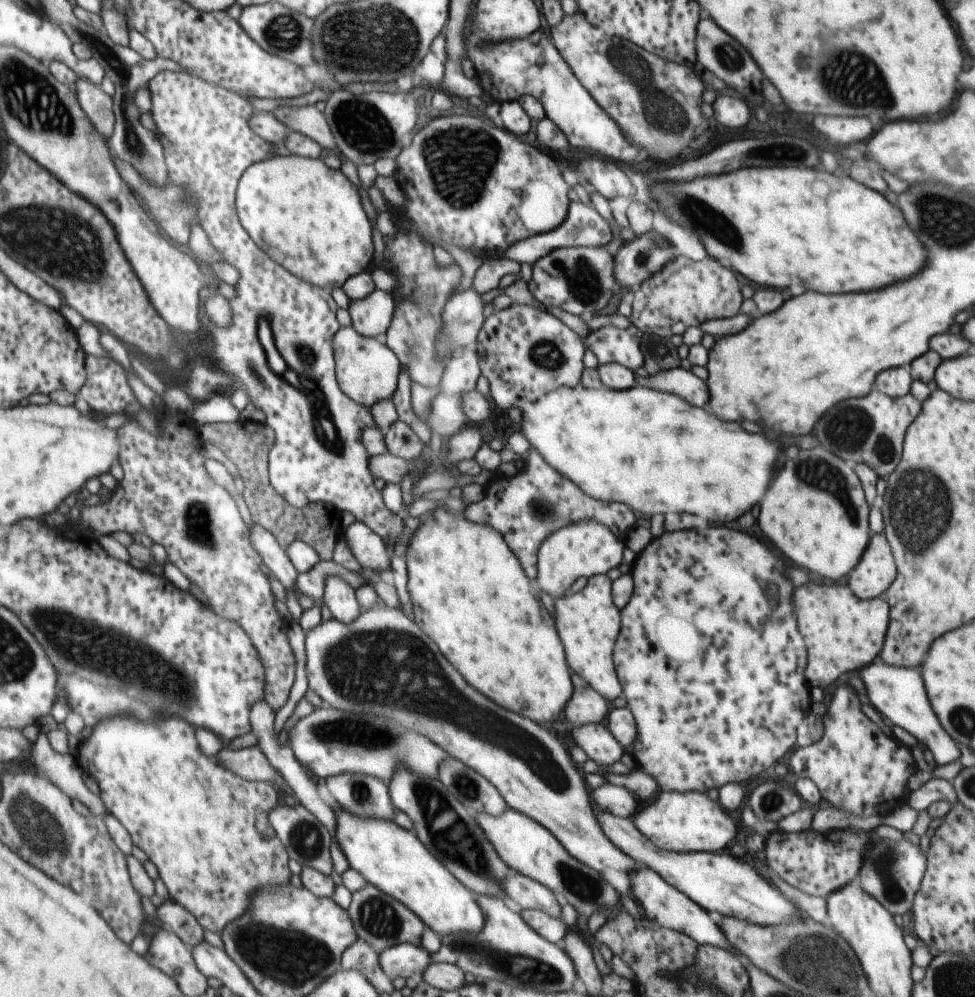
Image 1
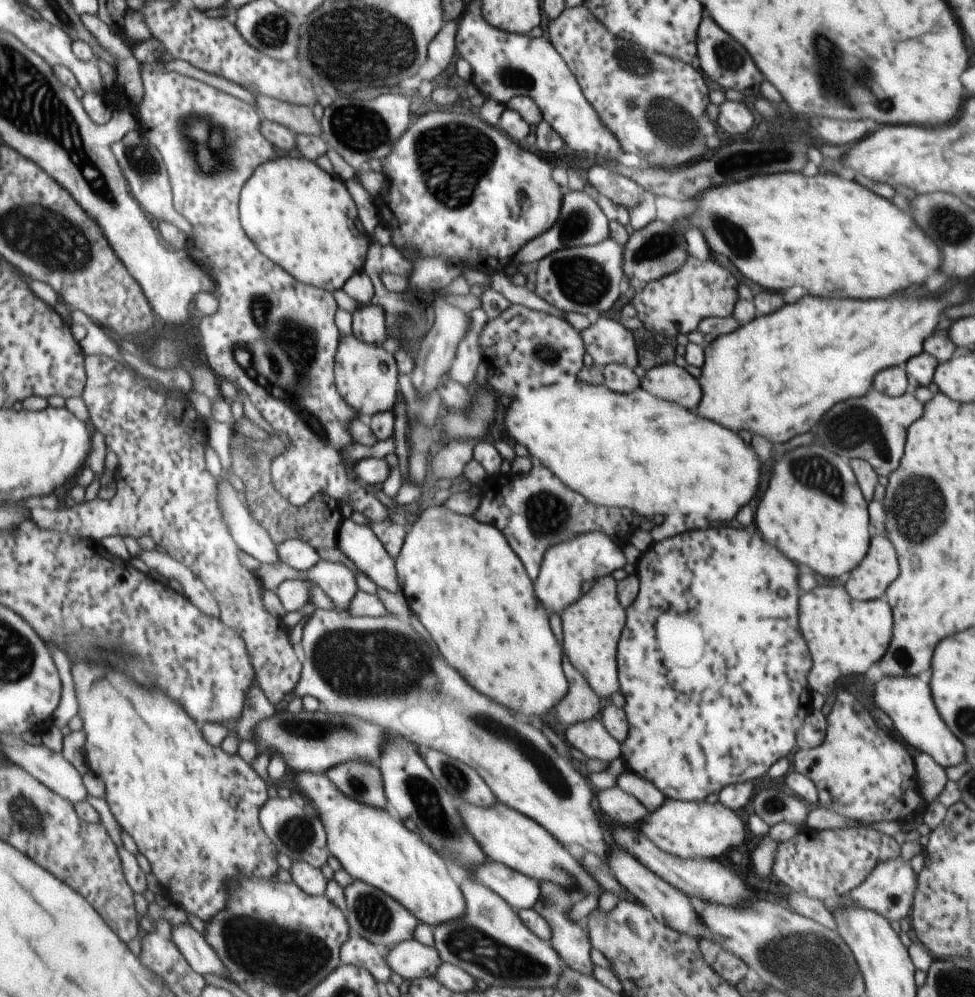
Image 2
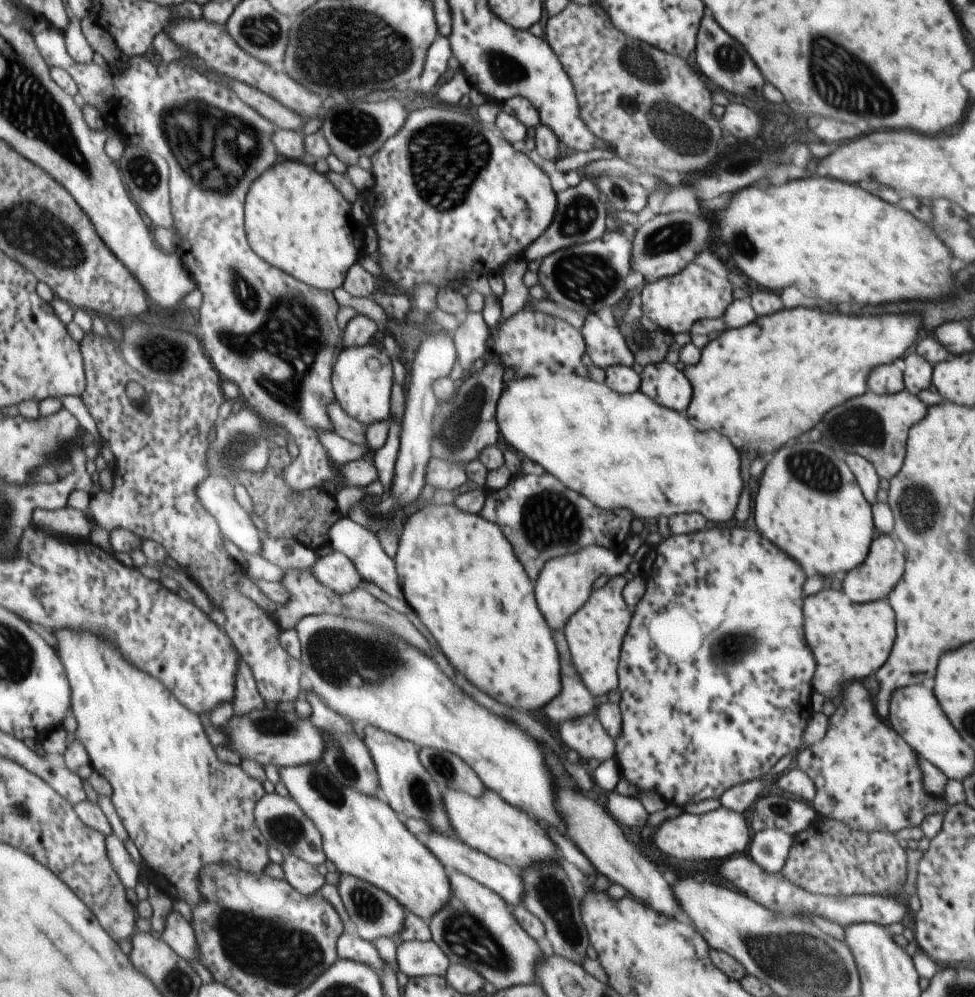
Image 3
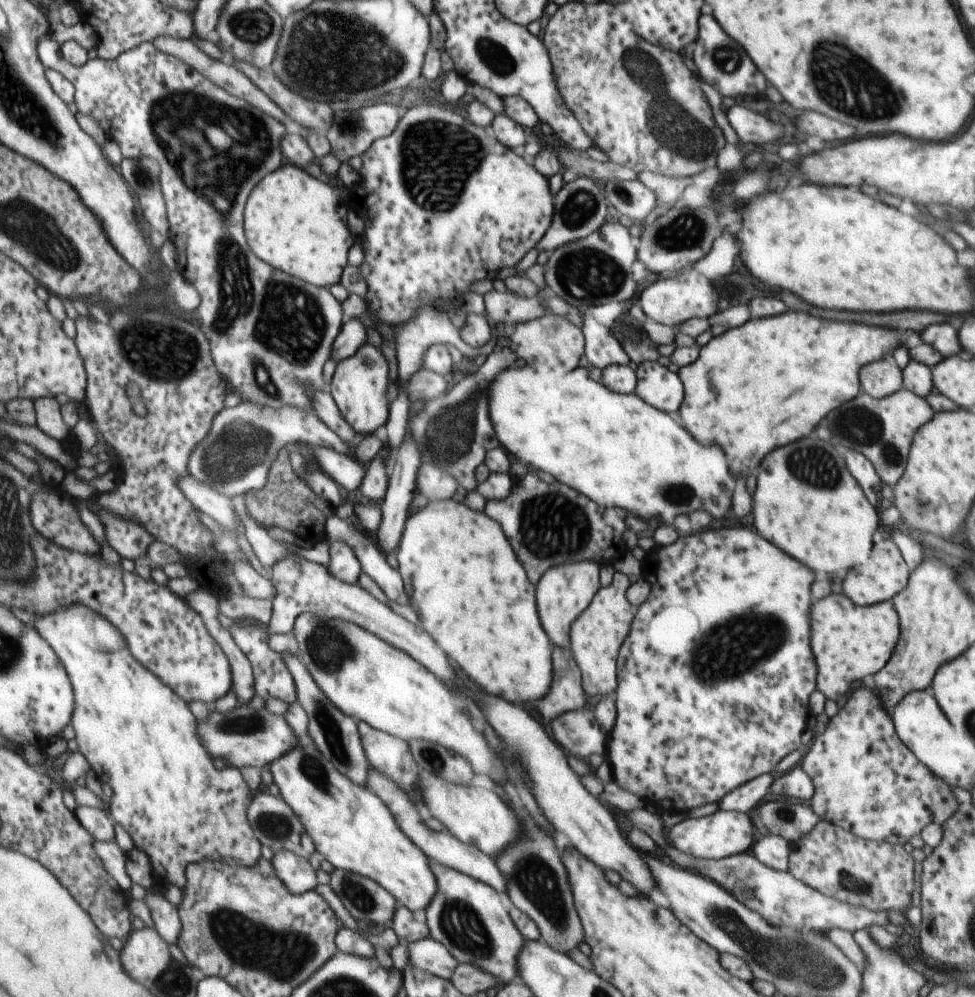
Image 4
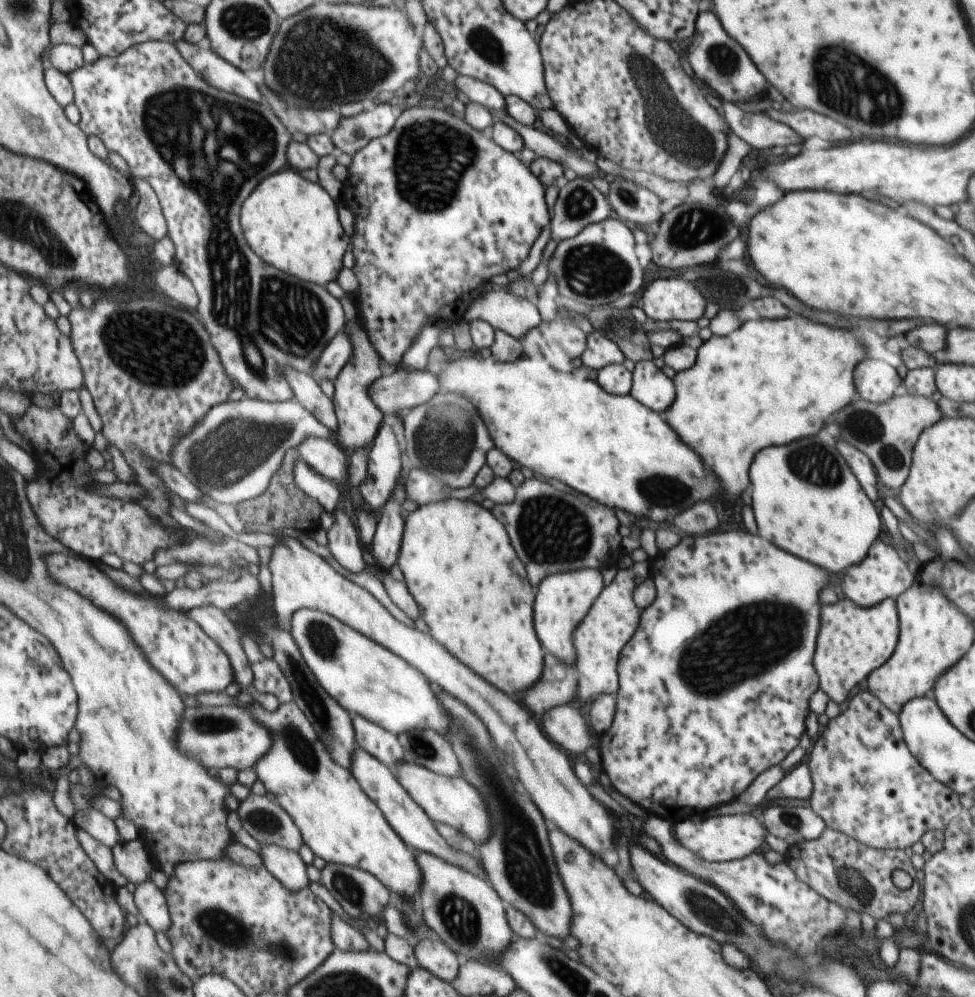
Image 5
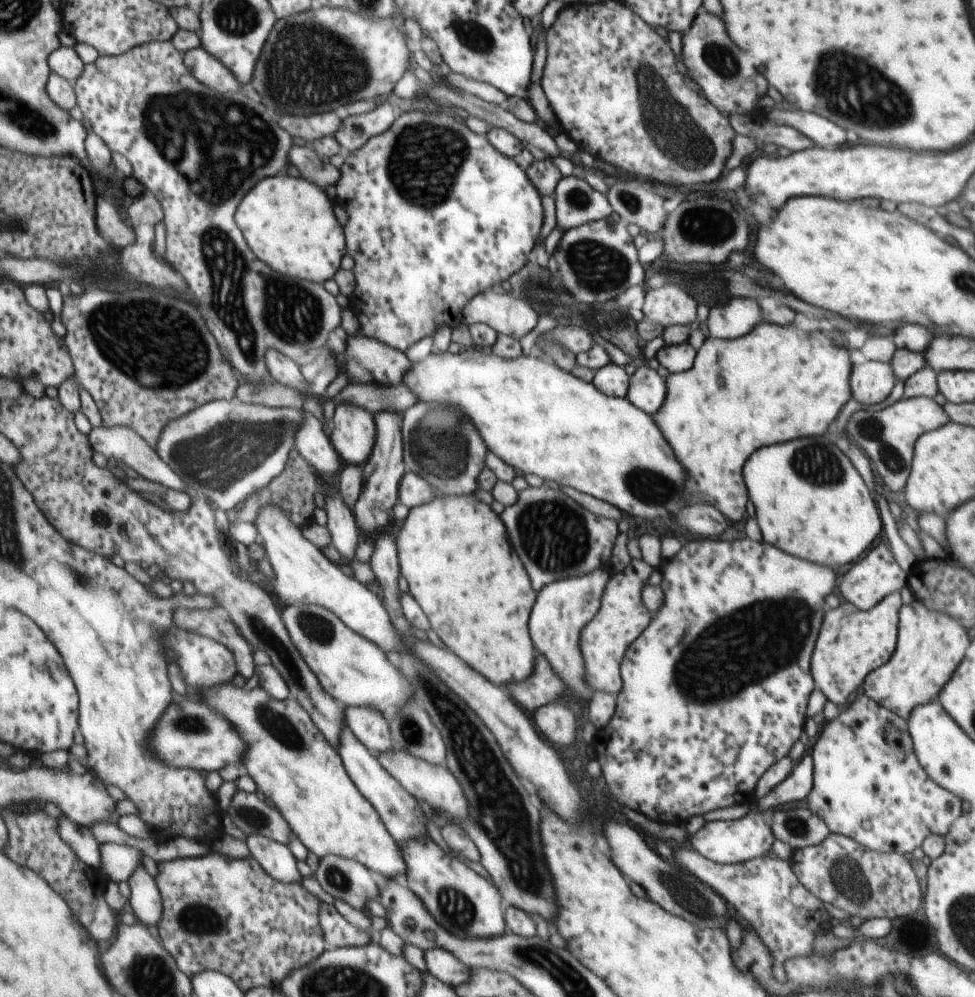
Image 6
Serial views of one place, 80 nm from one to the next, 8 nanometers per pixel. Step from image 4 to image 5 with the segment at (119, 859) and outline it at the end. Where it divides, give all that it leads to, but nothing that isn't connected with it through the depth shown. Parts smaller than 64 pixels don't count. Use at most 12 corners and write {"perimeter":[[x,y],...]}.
{"perimeter":[[76,823],[82,850],[118,887],[128,880],[117,870],[112,849]]}

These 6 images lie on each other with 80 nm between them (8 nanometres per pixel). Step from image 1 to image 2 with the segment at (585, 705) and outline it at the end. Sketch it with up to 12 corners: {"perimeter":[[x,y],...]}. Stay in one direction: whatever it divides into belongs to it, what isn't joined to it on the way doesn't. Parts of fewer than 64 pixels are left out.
{"perimeter":[[561,658],[567,694],[553,706],[563,726],[599,715],[599,697]]}

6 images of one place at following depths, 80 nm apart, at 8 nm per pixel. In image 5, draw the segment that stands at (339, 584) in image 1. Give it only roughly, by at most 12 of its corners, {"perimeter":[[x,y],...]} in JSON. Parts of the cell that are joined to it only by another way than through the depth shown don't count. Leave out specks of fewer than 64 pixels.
{"perimeter":[[334,509],[326,531],[327,547],[345,570],[367,568],[353,520]]}

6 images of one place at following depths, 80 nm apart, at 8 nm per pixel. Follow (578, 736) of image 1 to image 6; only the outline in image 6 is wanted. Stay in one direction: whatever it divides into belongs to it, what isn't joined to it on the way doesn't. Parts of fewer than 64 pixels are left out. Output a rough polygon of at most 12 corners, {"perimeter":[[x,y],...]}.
{"perimeter":[[559,702],[537,707],[539,732],[557,746],[575,738],[573,712]]}

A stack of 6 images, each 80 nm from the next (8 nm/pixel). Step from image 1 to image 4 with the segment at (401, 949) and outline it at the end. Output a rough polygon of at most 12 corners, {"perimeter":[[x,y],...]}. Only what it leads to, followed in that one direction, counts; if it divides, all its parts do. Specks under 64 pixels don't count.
{"perimeter":[[433,937],[407,946],[411,968],[452,981],[460,964]]}

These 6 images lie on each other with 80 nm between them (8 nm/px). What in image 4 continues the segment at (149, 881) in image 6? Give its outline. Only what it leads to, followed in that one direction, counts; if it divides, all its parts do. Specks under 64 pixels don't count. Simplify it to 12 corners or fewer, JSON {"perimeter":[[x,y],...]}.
{"perimeter":[[159,892],[144,899],[159,935],[178,946],[183,920],[178,908]]}

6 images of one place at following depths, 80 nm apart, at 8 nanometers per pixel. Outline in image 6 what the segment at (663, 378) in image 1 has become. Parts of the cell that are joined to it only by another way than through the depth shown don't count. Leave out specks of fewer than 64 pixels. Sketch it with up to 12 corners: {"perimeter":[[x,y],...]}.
{"perimeter":[[642,365],[624,396],[652,415],[665,398],[663,378]]}

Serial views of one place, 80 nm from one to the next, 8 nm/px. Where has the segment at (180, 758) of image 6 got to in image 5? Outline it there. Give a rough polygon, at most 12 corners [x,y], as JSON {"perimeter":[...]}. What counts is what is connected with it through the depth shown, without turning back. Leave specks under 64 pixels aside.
{"perimeter":[[243,704],[187,708],[177,744],[207,768],[249,770],[272,733]]}

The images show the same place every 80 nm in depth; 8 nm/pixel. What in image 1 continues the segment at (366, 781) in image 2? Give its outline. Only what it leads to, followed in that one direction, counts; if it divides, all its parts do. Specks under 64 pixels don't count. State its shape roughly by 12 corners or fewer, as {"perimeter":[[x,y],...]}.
{"perimeter":[[349,771],[329,775],[326,794],[361,816],[393,820],[382,778]]}

